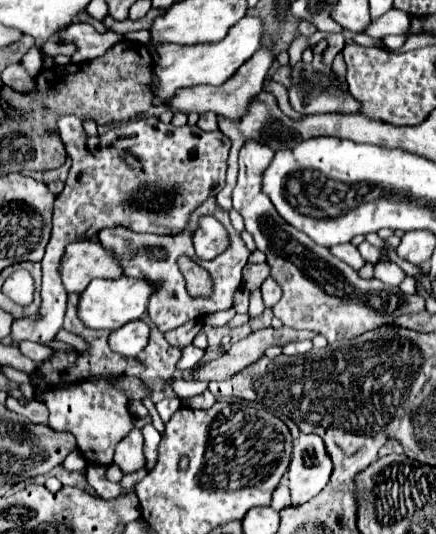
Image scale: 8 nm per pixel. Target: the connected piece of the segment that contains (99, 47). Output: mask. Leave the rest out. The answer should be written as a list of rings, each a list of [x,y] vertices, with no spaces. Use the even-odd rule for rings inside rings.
[[[73,22],[71,28],[59,34],[61,34],[61,40],[65,40],[67,44],[73,42],[77,46],[77,54],[71,56],[73,62],[87,62],[87,60],[93,60],[93,56],[103,56],[109,48],[113,48],[119,40],[123,40],[123,36],[111,30],[105,34],[99,34],[91,24],[85,24],[85,22]]]

